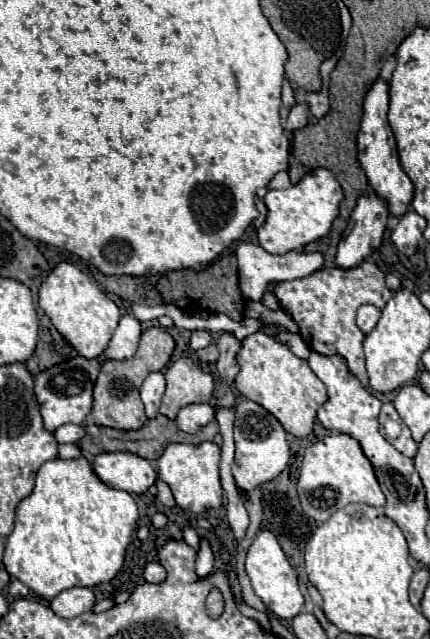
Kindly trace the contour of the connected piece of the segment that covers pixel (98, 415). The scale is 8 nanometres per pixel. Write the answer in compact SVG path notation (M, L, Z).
M148 328L142 334L142 342L138 352L128 360L104 360L98 380L94 384L94 408L90 412L90 422L98 426L110 426L118 430L138 430L146 424L148 416L144 412L144 404L140 400L140 384L150 372L164 370L174 350L174 338L164 328Z

